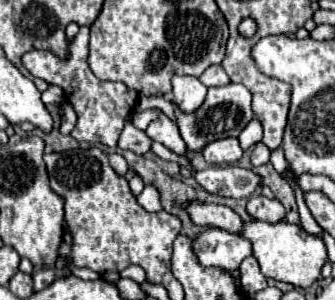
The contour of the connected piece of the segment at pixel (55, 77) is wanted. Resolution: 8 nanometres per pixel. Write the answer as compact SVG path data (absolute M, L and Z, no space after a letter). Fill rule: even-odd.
M81 27L79 33L69 41L69 55L57 57L53 51L41 51L33 49L23 55L23 67L33 75L49 85L57 85L65 91L67 101L73 105L77 113L77 123L71 135L77 141L91 141L91 143L103 143L109 147L115 147L121 135L121 129L129 117L129 113L135 109L139 93L135 89L129 89L125 83L111 83L97 79L89 65L87 65L87 49L89 45L89 27Z

